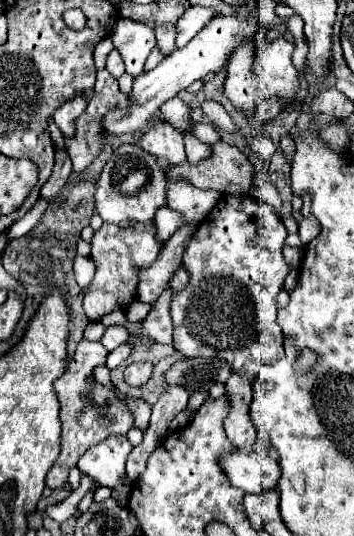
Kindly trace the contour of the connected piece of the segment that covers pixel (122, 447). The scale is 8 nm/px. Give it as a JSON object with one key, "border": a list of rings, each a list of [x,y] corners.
{"border":[[[109,436],[103,444],[89,448],[77,462],[83,474],[97,480],[99,486],[117,486],[125,474],[125,460],[133,450],[127,436]]]}

